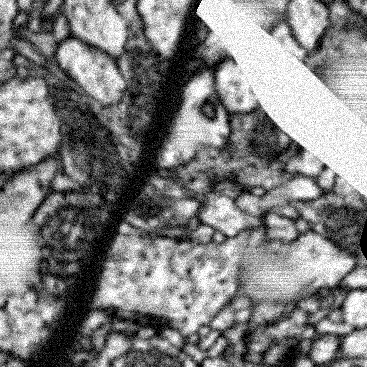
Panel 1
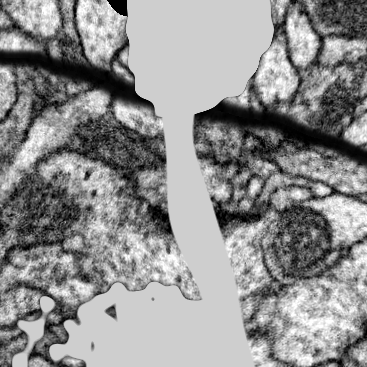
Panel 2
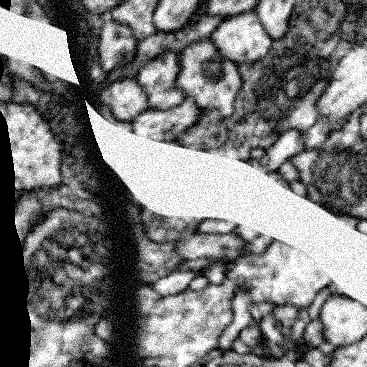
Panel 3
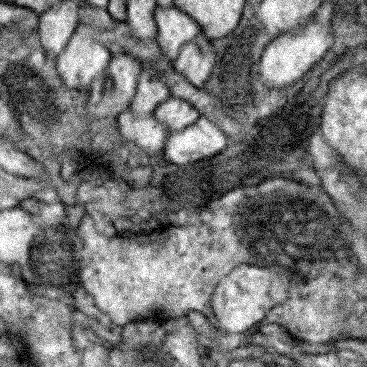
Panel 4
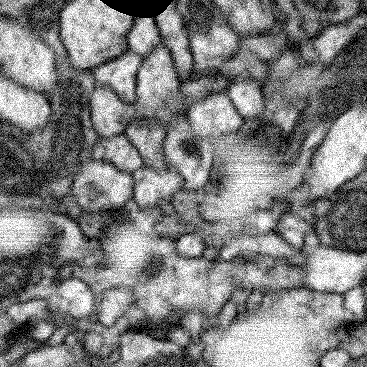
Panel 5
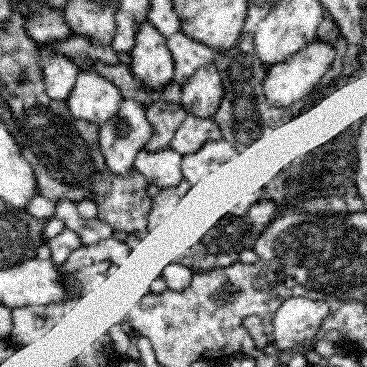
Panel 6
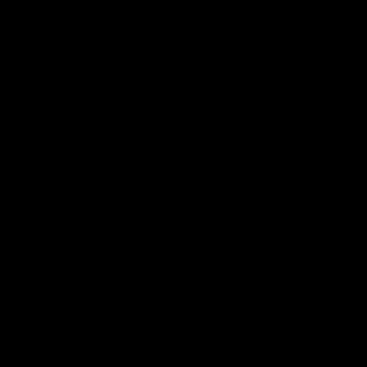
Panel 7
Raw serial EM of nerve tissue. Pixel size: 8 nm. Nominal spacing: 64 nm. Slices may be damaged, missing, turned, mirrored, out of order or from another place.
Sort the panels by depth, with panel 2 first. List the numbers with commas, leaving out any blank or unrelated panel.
2, 4, 1, 3, 6, 5

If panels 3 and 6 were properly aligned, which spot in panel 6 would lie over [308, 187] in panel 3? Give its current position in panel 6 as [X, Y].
[37, 244]

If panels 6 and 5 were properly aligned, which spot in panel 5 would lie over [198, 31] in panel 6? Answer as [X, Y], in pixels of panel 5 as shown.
[110, 49]

